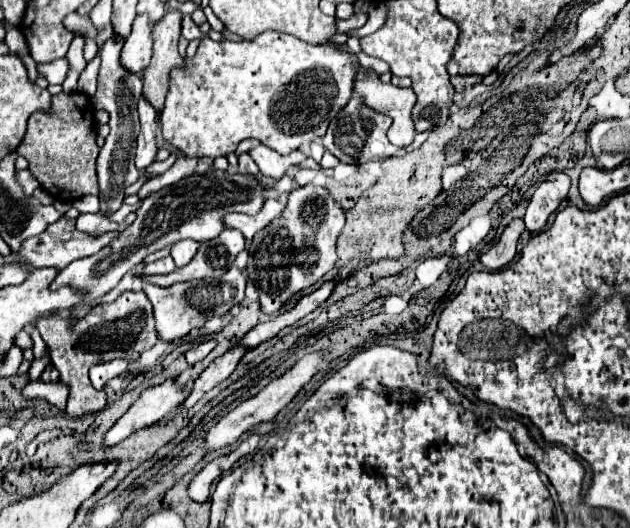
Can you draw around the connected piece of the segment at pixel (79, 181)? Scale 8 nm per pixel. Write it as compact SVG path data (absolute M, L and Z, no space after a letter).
M58 93L52 97L50 111L36 111L28 119L28 131L22 145L16 149L18 155L26 157L28 171L38 179L38 183L54 197L72 203L84 195L98 195L98 175L96 175L96 121L94 105L88 95Z

